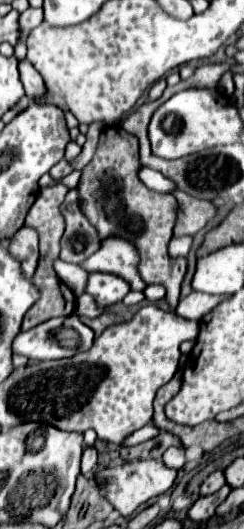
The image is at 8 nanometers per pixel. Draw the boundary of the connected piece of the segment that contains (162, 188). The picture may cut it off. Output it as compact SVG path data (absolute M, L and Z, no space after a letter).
M146 165L140 167L140 179L144 181L144 185L146 185L148 189L158 191L158 193L170 193L170 191L176 187L176 185L172 185L172 181L168 181L162 173L158 173L158 171L154 171L154 169L146 167Z

